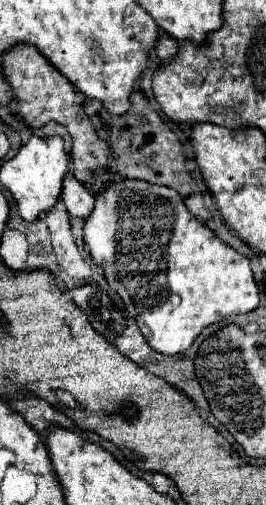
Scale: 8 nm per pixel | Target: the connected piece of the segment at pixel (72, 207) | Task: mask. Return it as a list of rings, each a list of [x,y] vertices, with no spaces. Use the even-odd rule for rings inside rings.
[[[69,171],[69,173],[65,175],[61,199],[63,199],[69,215],[85,217],[85,215],[89,215],[89,211],[93,211],[93,195],[91,195],[91,191],[73,175],[73,171]]]

